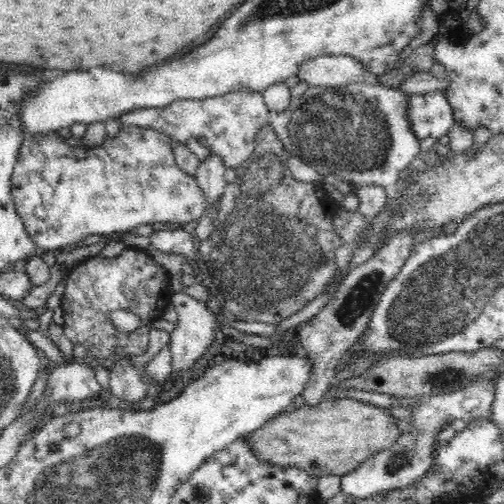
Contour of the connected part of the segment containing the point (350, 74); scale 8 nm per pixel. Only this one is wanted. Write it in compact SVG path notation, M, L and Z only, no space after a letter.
M324 55L302 62L298 72L300 83L308 87L344 87L348 84L378 84L370 72L367 72L360 61L346 55Z

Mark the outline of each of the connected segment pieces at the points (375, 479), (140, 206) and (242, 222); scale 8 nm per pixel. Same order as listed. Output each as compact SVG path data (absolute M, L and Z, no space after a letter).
M490 375L490 376L486 376L486 377L478 376L478 378L476 378L476 380L474 380L474 382L472 382L472 384L468 384L468 386L466 386L466 388L462 388L462 390L454 390L454 392L446 392L446 394L432 395L432 396L426 397L424 399L424 402L414 405L412 407L412 416L410 416L410 419L413 421L413 428L410 429L410 432L409 433L403 432L402 434L400 434L400 436L398 436L398 440L396 440L396 442L394 442L394 446L390 446L390 448L386 448L386 450L380 450L380 452L378 452L378 454L374 454L374 456L370 456L370 458L366 458L366 460L364 460L364 462L362 462L362 464L359 464L353 471L350 471L350 472L347 472L346 474L341 475L341 482L342 482L341 493L346 497L353 496L353 497L356 497L357 499L364 499L364 498L373 496L374 494L382 493L382 492L385 492L388 490L408 489L409 487L412 487L416 483L416 480L418 480L418 478L420 478L420 476L424 476L424 474L426 474L426 472L428 472L428 470L430 470L430 467L432 466L432 464L434 462L434 458L432 458L432 451L437 450L437 448L439 446L437 444L437 447L434 448L435 437L438 436L438 433L440 432L440 429L442 427L449 425L448 422L450 422L450 420L456 420L457 418L459 418L460 420L464 420L466 423L469 423L472 419L486 417L486 418L490 419L490 421L493 422L491 408L492 408L492 403L494 402L494 399L495 399L496 380L498 380L498 376L494 376L494 375Z
M122 125L119 133L115 137L107 139L98 148L87 148L86 146L70 146L65 143L65 139L57 132L46 134L26 135L20 147L18 162L12 175L12 196L15 202L16 212L24 223L27 235L36 244L39 252L43 250L55 250L56 252L64 246L79 244L89 234L109 235L112 232L125 232L140 224L156 224L156 222L177 222L184 224L191 220L198 220L201 216L209 214L209 204L206 197L200 192L197 180L194 176L186 174L176 165L175 153L173 152L173 140L163 132L153 130L153 128L139 127L136 125Z
M270 124L258 132L255 142L252 155L235 170L234 181L227 183L218 201L214 232L199 242L195 280L216 298L222 312L214 313L215 319L222 315L227 322L234 319L277 325L325 291L337 268L334 252L342 240L333 221L337 205L328 201L320 184L300 182L293 177L286 165L289 153Z

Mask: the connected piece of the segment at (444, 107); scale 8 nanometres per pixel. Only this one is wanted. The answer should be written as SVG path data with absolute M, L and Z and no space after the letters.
M443 91L406 95L410 128L418 141L430 137L440 139L441 136L449 135L455 120L452 107Z

